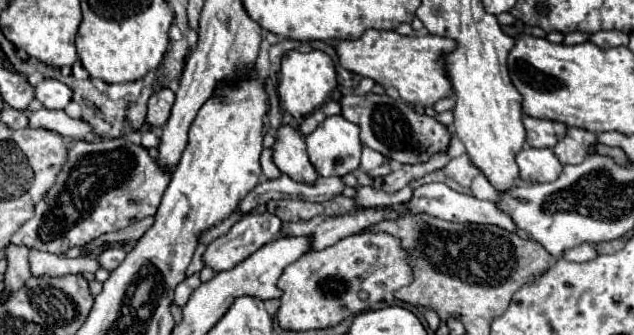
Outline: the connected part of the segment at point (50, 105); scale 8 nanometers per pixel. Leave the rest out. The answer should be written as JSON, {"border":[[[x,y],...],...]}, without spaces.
{"border":[[[44,79],[34,87],[34,95],[46,109],[64,109],[72,99],[70,87],[58,79]]]}

